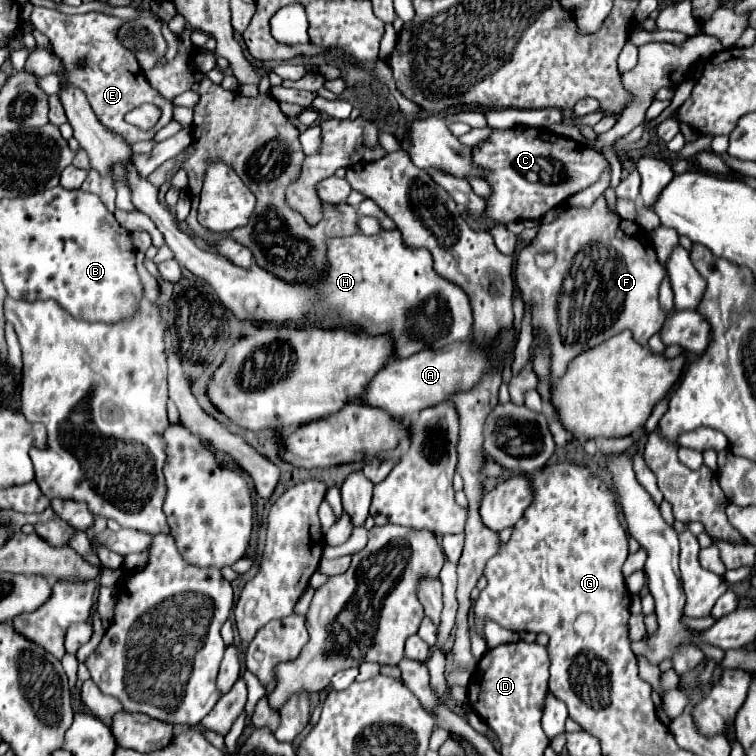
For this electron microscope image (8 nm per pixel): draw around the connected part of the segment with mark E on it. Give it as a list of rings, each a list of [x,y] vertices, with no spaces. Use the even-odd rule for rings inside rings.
[[[33,7],[29,19],[35,25],[35,29],[39,29],[41,33],[45,33],[49,37],[55,55],[59,55],[59,59],[65,63],[67,83],[71,87],[81,89],[85,93],[85,97],[89,99],[89,105],[95,111],[95,115],[99,117],[99,121],[105,127],[109,127],[111,131],[117,131],[127,143],[153,139],[153,135],[173,119],[171,101],[161,97],[145,81],[145,75],[143,75],[133,51],[125,49],[119,43],[117,29],[125,23],[123,19],[103,15],[103,13],[63,15],[59,11],[45,9],[45,7]],[[79,63],[83,63],[83,67],[79,67]],[[141,103],[153,103],[163,111],[159,123],[149,131],[133,127],[133,125],[125,123],[125,119],[123,119],[131,109],[139,107]]]

